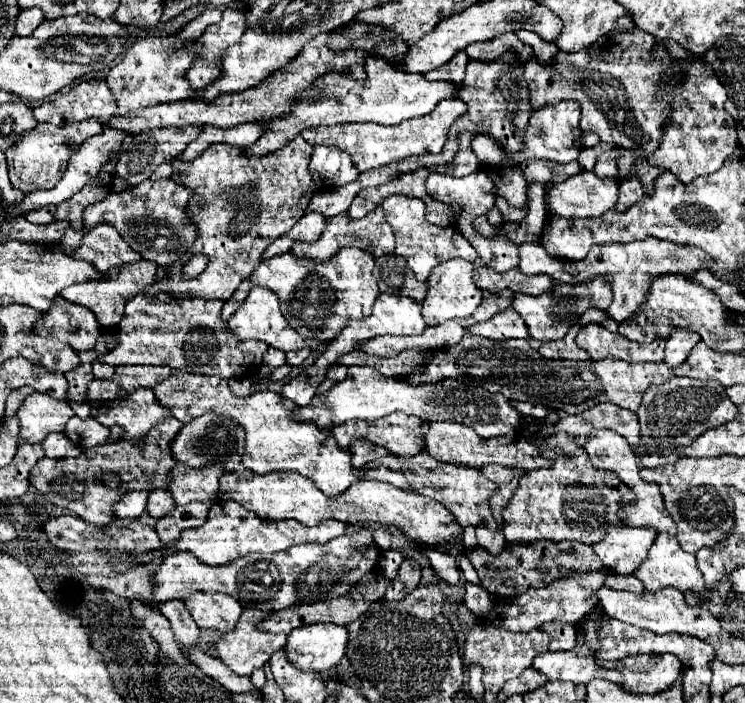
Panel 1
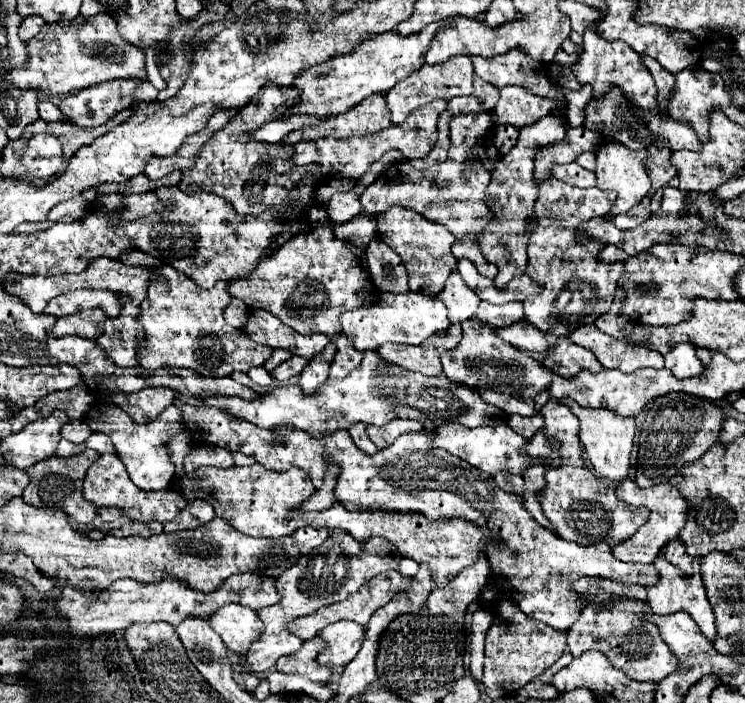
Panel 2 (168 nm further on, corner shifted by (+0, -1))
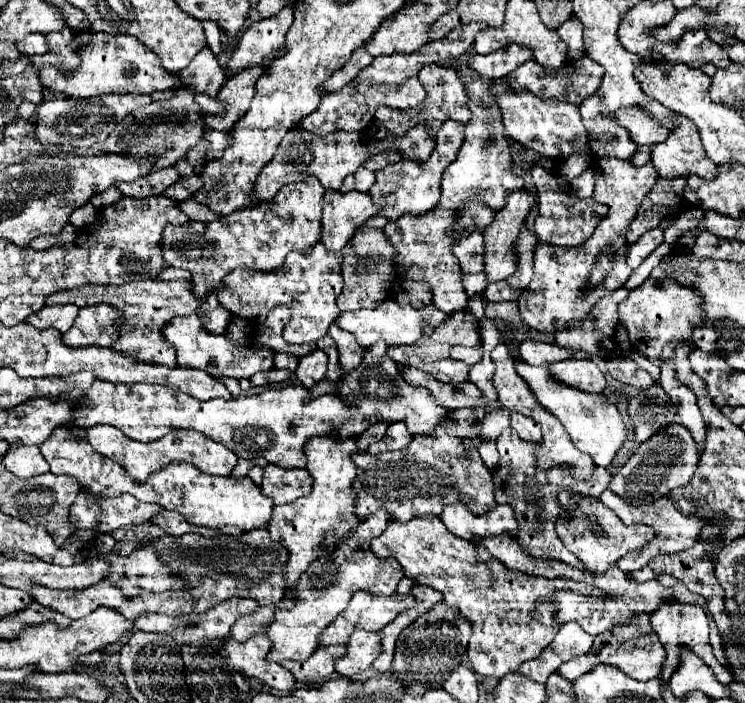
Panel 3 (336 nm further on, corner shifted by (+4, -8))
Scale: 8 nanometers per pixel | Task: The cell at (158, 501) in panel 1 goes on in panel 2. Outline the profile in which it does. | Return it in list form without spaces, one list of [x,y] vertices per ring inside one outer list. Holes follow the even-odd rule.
[[[92,433],[84,445],[90,447],[90,449],[96,449],[100,453],[100,459],[90,465],[90,469],[86,473],[86,479],[84,479],[84,497],[88,501],[96,503],[98,507],[118,505],[118,507],[126,509],[126,513],[128,513],[130,519],[138,519],[138,521],[144,521],[144,523],[146,521],[160,521],[160,523],[172,521],[186,507],[186,499],[178,491],[174,491],[172,487],[160,489],[160,491],[144,491],[144,489],[138,489],[130,481],[128,471],[124,469],[120,457],[116,455],[114,445],[112,445],[110,437],[106,437],[106,433]]]

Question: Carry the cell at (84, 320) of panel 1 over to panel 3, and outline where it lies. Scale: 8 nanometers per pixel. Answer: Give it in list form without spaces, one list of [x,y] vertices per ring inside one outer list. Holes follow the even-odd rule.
[[[108,304],[80,308],[74,326],[62,334],[68,346],[112,346],[118,340],[122,314]]]

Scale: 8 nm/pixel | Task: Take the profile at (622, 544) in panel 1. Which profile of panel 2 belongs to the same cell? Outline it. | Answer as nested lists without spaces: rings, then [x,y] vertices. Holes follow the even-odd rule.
[[[626,479],[622,481],[618,487],[616,487],[616,495],[620,499],[624,499],[626,503],[634,503],[634,505],[646,505],[650,509],[650,519],[648,523],[636,531],[628,541],[624,543],[618,543],[612,547],[612,553],[616,559],[620,561],[638,561],[638,563],[652,563],[654,557],[658,555],[658,551],[662,549],[662,545],[666,545],[666,541],[674,539],[684,523],[686,523],[686,509],[688,509],[688,503],[686,499],[680,495],[678,487],[672,485],[672,483],[660,483],[660,485],[654,485],[650,489],[638,489],[634,485],[632,479]]]

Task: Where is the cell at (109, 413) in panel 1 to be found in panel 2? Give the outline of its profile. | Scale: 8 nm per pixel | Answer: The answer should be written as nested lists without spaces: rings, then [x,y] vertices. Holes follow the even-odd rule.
[[[96,403],[92,411],[86,415],[86,423],[92,431],[102,431],[112,439],[118,451],[118,457],[126,465],[130,479],[140,489],[156,491],[156,489],[166,489],[170,485],[170,479],[174,475],[174,465],[168,459],[166,443],[172,439],[176,431],[186,429],[182,421],[182,413],[176,405],[166,407],[154,421],[150,421],[150,425],[134,425],[134,421],[130,421],[130,417],[126,417],[126,411],[118,409],[118,405],[98,405]]]

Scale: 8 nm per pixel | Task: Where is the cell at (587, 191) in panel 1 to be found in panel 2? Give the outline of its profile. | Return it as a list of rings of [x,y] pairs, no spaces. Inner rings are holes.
[[[554,177],[544,181],[538,189],[540,189],[540,195],[538,195],[538,201],[534,205],[534,211],[536,211],[536,219],[542,227],[550,227],[550,225],[562,227],[562,229],[578,227],[582,221],[588,221],[592,217],[604,217],[616,201],[614,191],[602,191],[598,187],[580,189],[580,187],[566,185]]]

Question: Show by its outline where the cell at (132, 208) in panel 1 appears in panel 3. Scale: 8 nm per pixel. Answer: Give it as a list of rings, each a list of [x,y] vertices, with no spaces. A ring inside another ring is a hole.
[[[308,176],[298,184],[282,186],[268,204],[240,208],[214,222],[194,222],[194,230],[186,230],[186,246],[164,246],[166,264],[192,272],[196,296],[206,296],[216,290],[236,266],[252,266],[266,272],[280,268],[288,252],[308,252],[322,238],[324,192],[320,180]]]

